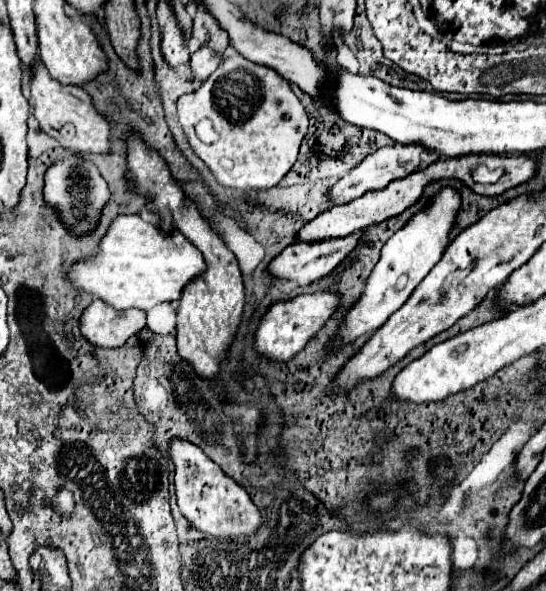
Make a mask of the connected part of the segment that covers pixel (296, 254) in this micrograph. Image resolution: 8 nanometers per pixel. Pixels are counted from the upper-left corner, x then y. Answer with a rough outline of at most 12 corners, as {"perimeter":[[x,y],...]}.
{"perimeter":[[292,243],[268,265],[274,279],[308,285],[328,275],[358,243]]}

